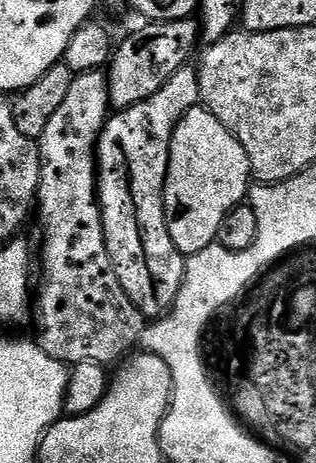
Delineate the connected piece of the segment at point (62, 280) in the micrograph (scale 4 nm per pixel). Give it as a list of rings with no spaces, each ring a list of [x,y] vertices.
[[[104,71],[78,72],[71,82],[71,90],[67,90],[65,101],[59,105],[59,110],[47,122],[47,130],[43,130],[39,147],[41,149],[41,177],[37,187],[37,198],[35,201],[35,220],[41,223],[41,252],[39,248],[39,268],[41,264],[41,285],[36,285],[35,299],[31,304],[31,328],[37,331],[35,343],[41,347],[47,355],[60,360],[66,366],[74,366],[81,363],[95,363],[102,366],[116,365],[122,358],[128,357],[138,347],[141,333],[147,327],[146,317],[141,315],[140,310],[133,305],[131,298],[123,290],[123,286],[117,277],[117,270],[113,267],[111,258],[107,254],[107,242],[103,230],[103,218],[101,217],[101,206],[97,203],[97,139],[101,137],[101,131],[105,128],[105,121],[109,119],[111,109],[109,107],[109,91],[107,76]]]

